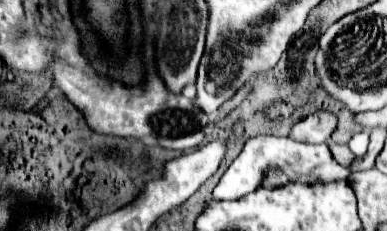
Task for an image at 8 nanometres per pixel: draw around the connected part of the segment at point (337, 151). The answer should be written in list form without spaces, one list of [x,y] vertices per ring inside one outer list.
[[[333,144],[333,146],[329,146],[329,148],[331,148],[331,154],[335,156],[335,160],[337,160],[341,166],[349,168],[351,160],[355,158],[355,156],[351,154],[351,150],[349,150],[347,146],[343,146],[343,144]]]

